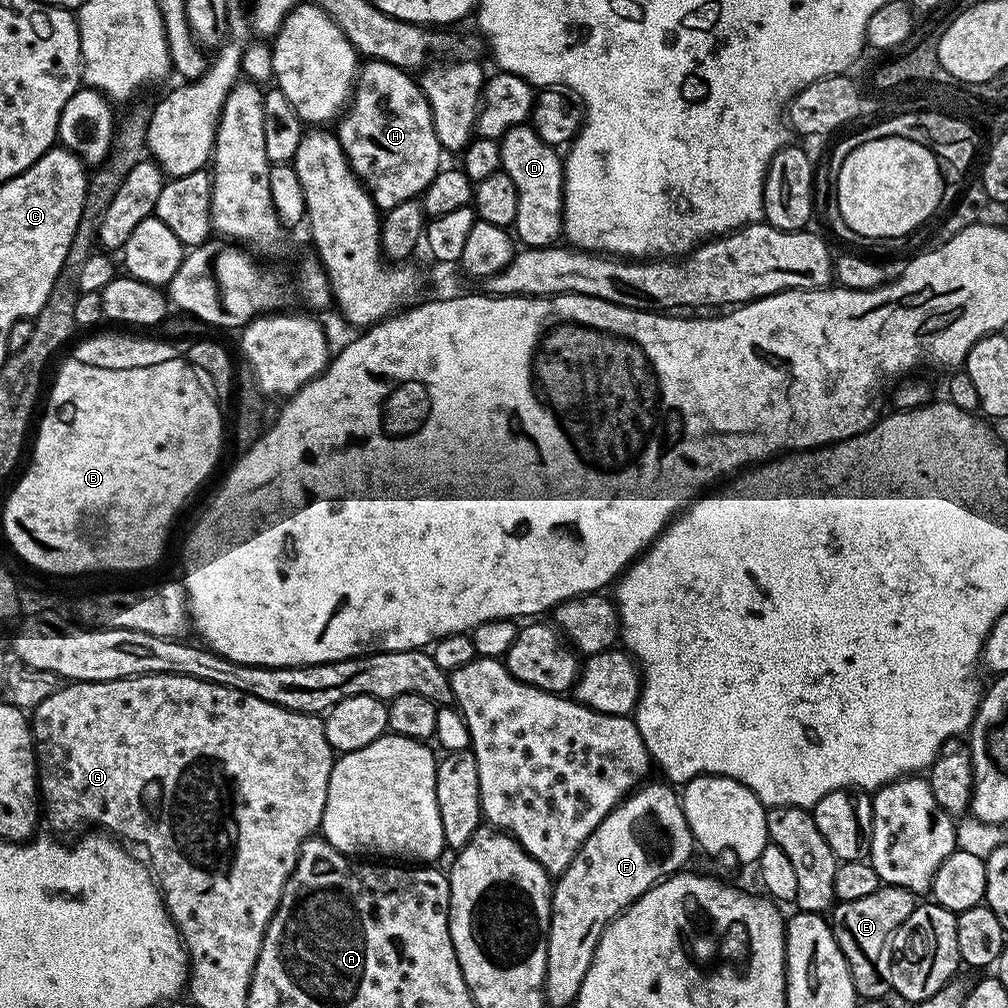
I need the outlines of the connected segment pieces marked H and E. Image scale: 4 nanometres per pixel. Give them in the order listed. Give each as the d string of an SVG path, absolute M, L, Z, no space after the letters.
M368 60L365 65L359 69L350 103L339 117L338 135L354 174L372 195L377 209L387 210L423 193L442 167L442 149L419 83L390 62Z
M881 884L878 890L874 890L874 894L858 898L855 902L839 902L831 909L832 933L850 966L857 997L884 1000L892 992L886 970L882 970L882 950L886 950L898 926L902 926L902 922L914 914L917 903L917 893L902 886Z

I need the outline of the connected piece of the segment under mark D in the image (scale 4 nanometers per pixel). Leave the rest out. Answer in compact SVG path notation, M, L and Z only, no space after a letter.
M528 122L506 130L498 143L500 167L510 174L514 187L518 189L515 239L526 248L555 245L561 239L564 226L564 162L561 153L556 153L559 151L553 145L542 142Z

